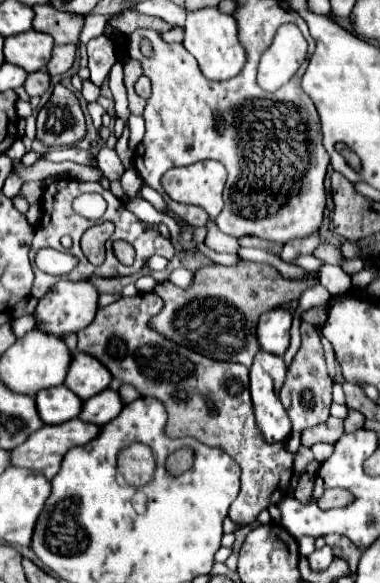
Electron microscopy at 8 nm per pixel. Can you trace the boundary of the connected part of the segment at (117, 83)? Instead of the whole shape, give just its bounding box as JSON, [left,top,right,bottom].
[109,61,127,139]

